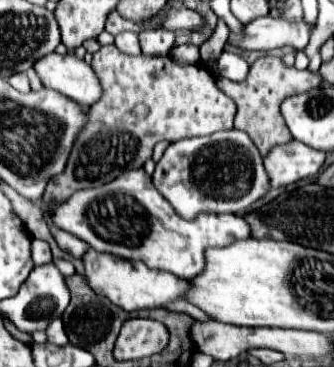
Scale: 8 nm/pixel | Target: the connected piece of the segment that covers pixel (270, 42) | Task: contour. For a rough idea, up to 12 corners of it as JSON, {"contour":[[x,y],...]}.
{"contour":[[271,17],[229,31],[229,43],[247,51],[305,49],[311,29]]}

